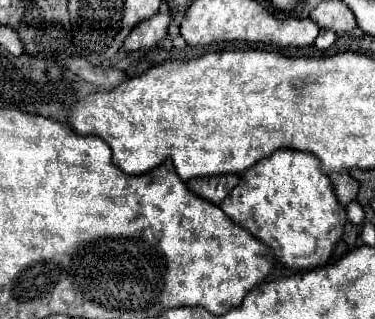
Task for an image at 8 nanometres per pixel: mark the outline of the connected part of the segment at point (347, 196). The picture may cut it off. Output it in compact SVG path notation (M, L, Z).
M333 172L333 174L329 174L329 178L331 178L335 192L337 192L337 198L343 206L347 206L349 202L353 202L357 198L359 182L349 172Z

